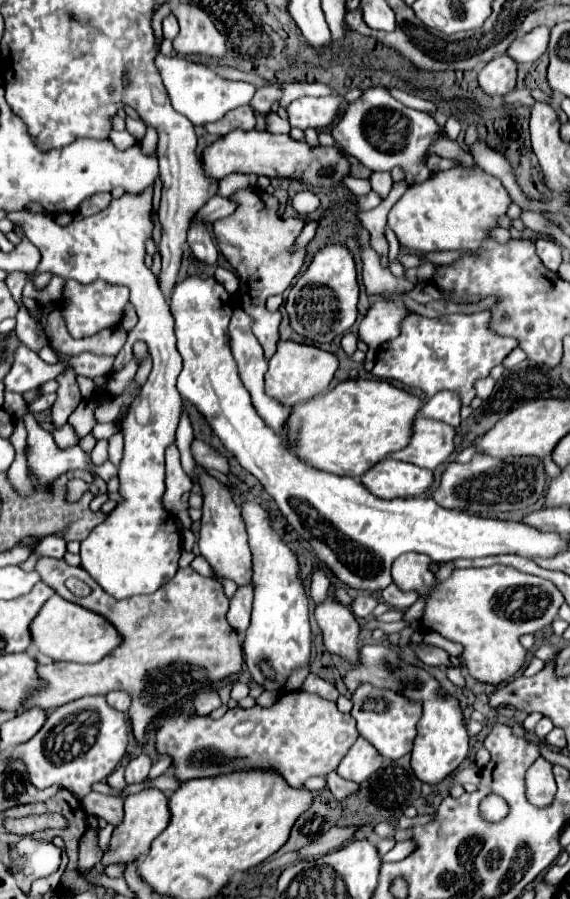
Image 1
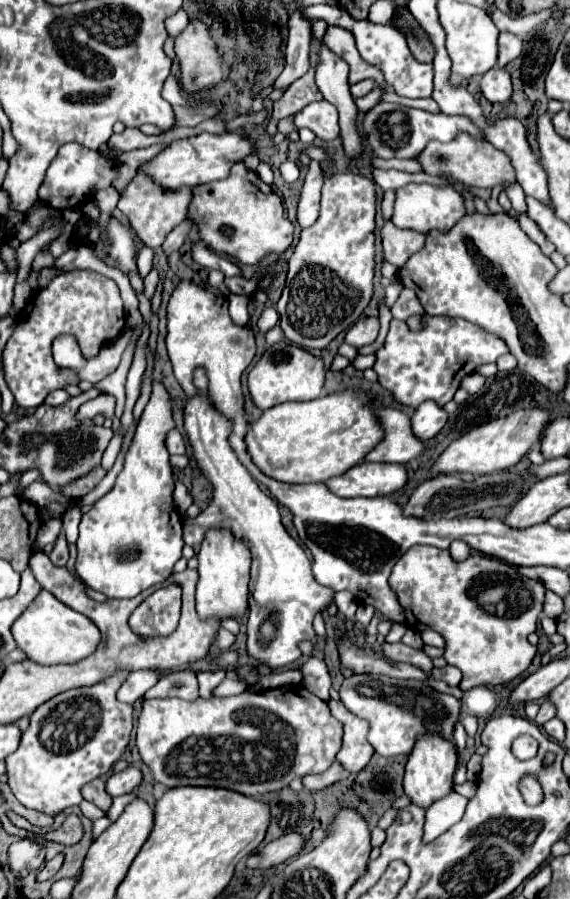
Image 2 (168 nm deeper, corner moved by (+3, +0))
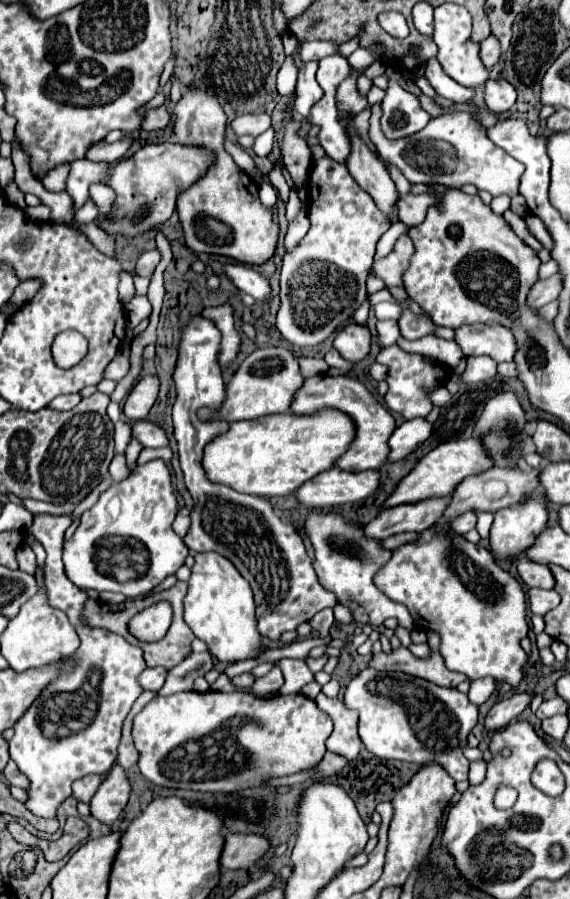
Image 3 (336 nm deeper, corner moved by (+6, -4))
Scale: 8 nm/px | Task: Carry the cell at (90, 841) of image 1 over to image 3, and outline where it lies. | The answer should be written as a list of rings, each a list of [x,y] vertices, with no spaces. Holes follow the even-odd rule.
[[[118,764],[111,768],[107,778],[101,782],[97,794],[91,800],[91,814],[101,822],[111,826],[119,814],[123,812],[127,800],[129,800],[131,784],[125,774],[125,770]]]

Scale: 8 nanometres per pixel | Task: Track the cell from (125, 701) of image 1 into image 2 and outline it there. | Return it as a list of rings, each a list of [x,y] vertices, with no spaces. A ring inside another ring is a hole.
[[[136,670],[128,676],[128,680],[122,684],[122,688],[118,690],[118,700],[122,702],[130,702],[134,704],[136,700],[140,700],[144,696],[146,690],[150,690],[156,682],[160,680],[160,672],[158,670]]]

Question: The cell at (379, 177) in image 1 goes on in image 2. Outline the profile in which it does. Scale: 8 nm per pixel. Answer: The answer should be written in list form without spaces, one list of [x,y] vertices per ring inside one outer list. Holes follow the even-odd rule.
[[[386,222],[382,228],[382,244],[384,244],[384,260],[392,266],[400,268],[406,260],[424,246],[424,234],[416,234],[416,230],[400,230]]]

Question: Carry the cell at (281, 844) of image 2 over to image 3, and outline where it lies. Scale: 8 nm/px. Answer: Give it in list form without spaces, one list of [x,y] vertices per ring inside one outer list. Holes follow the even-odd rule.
[[[225,834],[221,866],[227,870],[249,870],[271,850],[271,842],[257,834]]]

